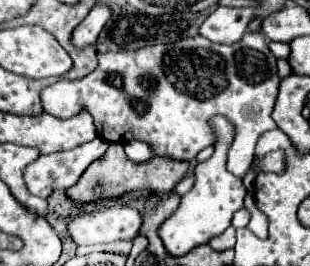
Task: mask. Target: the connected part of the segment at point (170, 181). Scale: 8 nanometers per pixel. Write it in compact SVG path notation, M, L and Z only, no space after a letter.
M111 144L105 152L103 158L95 160L87 170L85 174L79 178L79 182L75 186L71 186L67 190L67 194L73 198L73 200L79 200L79 202L95 202L95 200L101 200L101 198L113 198L113 196L119 196L119 194L125 194L125 192L131 192L131 190L149 190L149 192L169 192L175 188L177 182L181 182L185 178L189 170L189 162L179 162L179 160L171 160L167 156L153 156L151 160L147 162L131 162L125 152L123 152L123 146L121 144Z

